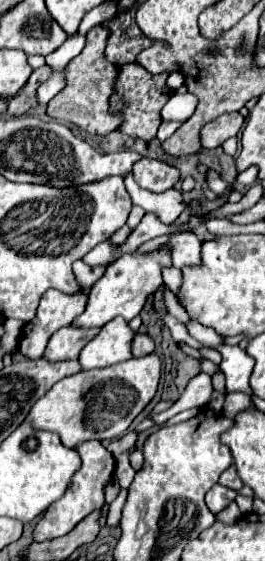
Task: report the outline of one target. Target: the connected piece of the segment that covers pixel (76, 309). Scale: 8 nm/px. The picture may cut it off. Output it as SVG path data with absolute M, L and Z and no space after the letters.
M49 289L39 303L37 317L23 327L19 339L19 351L29 359L39 359L45 351L49 337L61 329L71 325L75 317L85 311L87 293L59 293L57 289Z

